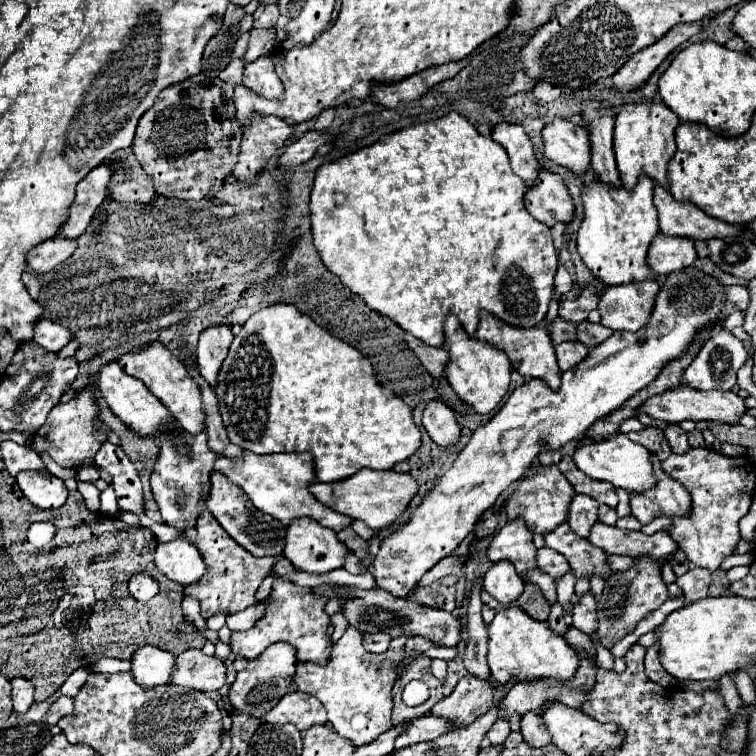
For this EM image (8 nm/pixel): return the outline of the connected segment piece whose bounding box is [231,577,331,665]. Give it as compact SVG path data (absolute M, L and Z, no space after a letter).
M275 577L269 597L265 599L265 615L247 631L239 631L231 635L231 653L243 655L247 659L259 657L269 645L277 641L285 641L297 649L297 661L311 661L317 665L325 665L331 653L331 637L327 635L331 617L325 613L325 595L315 595L309 587L299 587L289 579Z

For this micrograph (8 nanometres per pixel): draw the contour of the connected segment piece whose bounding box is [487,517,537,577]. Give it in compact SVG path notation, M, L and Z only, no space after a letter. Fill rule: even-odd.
M521 517L509 521L505 527L501 527L487 547L487 557L495 563L501 559L513 561L517 573L525 577L525 571L535 567L535 545L531 539L531 531L527 529L525 521Z

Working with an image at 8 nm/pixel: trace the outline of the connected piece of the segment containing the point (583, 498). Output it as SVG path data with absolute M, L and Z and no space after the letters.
M577 493L569 503L569 513L567 513L569 527L577 535L587 537L591 525L597 521L597 509L599 509L599 503L593 497Z

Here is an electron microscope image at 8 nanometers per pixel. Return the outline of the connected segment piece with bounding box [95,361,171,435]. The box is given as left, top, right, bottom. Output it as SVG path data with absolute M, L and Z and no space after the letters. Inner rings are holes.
M117 361L105 363L101 365L101 369L95 375L95 385L99 387L103 399L107 401L107 405L111 407L111 411L127 425L131 427L135 433L139 435L147 435L153 433L155 429L159 429L159 421L167 421L167 417L171 413L167 413L167 409L161 405L159 399L155 399L155 395L149 393L149 389L145 389L143 381L139 381L137 377L129 375Z

